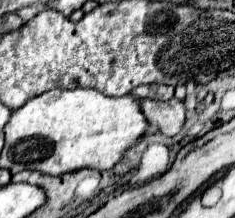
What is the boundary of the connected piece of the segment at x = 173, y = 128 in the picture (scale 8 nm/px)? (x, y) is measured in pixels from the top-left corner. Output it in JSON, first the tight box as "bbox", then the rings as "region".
{"bbox":[138,98,186,136],"region":[[[142,98],[138,102],[140,102],[142,114],[148,118],[148,124],[156,126],[158,132],[166,136],[176,136],[182,130],[186,108],[180,100],[172,98],[168,102],[158,102],[158,100]]]}

